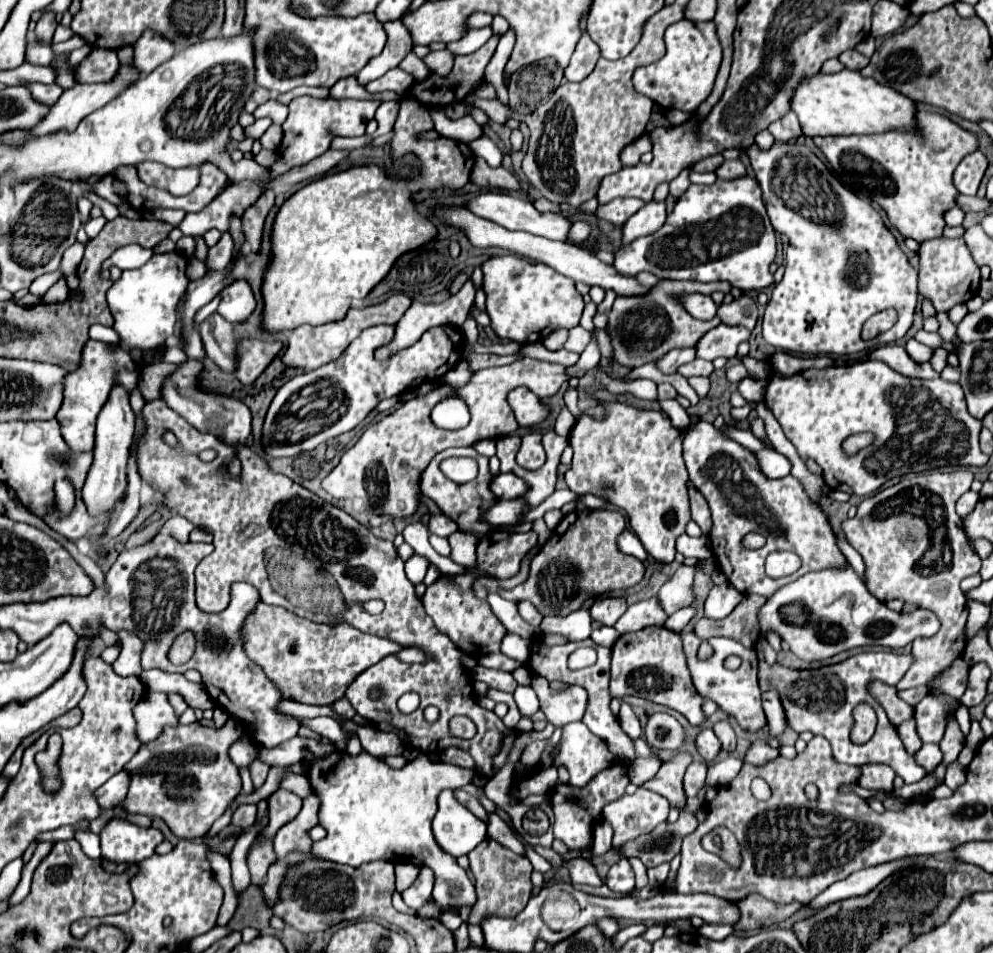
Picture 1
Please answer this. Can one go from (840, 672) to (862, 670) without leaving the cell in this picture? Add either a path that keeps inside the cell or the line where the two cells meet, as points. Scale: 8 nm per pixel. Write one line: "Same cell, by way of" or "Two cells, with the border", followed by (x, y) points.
Same cell, by way of (851, 668)

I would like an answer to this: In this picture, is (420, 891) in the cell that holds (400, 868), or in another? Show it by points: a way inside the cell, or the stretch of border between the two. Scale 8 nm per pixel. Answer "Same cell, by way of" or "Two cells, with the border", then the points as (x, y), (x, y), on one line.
Two cells, with the border (400, 894), (401, 891), (404, 891), (413, 884), (413, 881), (415, 881), (419, 874), (420, 866)

